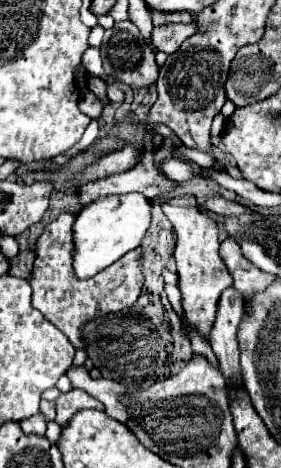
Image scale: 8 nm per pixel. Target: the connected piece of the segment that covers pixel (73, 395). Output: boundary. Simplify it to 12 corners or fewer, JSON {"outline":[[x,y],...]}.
{"outline":[[74,388],[56,400],[55,421],[63,428],[81,409],[101,409],[91,395]]}

